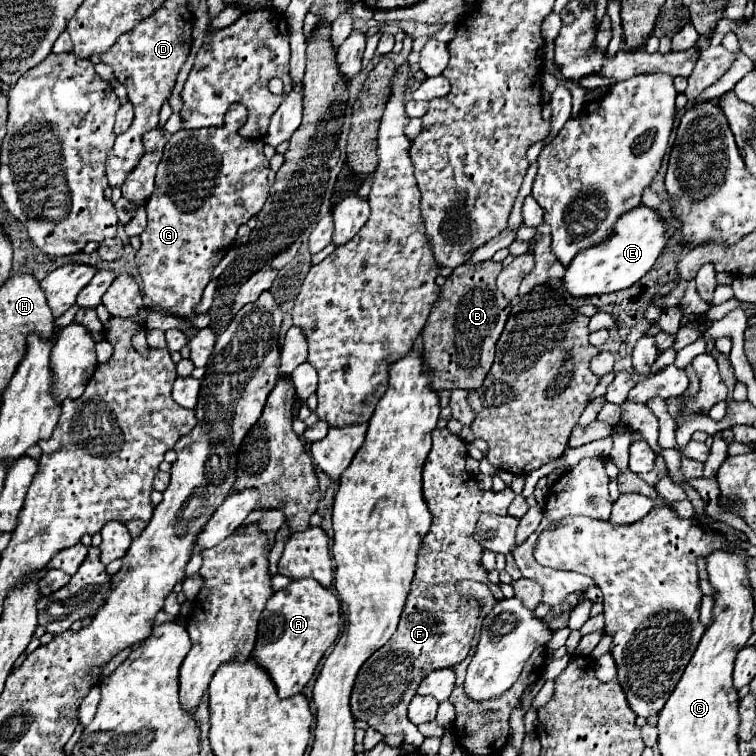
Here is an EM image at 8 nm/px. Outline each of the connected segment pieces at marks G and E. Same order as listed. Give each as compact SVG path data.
M231 105L223 127L207 127L195 131L181 129L175 133L163 149L155 191L145 203L147 227L141 233L143 245L135 257L143 281L143 293L151 305L171 311L179 317L195 317L193 307L201 301L203 289L211 281L213 267L233 245L237 229L245 225L253 215L257 215L269 197L269 161L263 155L263 141L249 141L237 133L239 125L245 121L245 113L247 109L243 109L243 105Z
M639 205L619 217L613 225L613 233L599 245L579 251L573 261L565 267L563 287L571 297L591 297L603 293L615 293L635 285L657 261L665 249L665 225L663 219L649 207Z

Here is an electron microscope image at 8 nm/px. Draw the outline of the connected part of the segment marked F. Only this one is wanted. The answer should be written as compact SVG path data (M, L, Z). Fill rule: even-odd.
M447 429L433 431L433 449L423 469L423 499L433 515L433 523L419 549L417 569L401 613L401 623L387 645L361 665L351 693L351 713L355 719L367 721L375 731L383 733L383 737L403 733L405 743L415 747L421 747L425 737L419 733L417 725L407 719L407 705L417 693L419 683L431 671L453 667L469 655L477 617L481 613L481 603L461 595L457 583L473 579L485 583L495 597L503 597L501 587L487 579L487 569L481 563L483 549L473 539L473 531L481 513L507 515L515 493L511 489L499 493L479 489L477 479L465 469L465 459L465 443L457 435Z

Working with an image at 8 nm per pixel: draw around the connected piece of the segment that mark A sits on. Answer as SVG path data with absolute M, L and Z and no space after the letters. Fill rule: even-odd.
M315 579L291 581L287 589L273 593L259 619L257 643L253 647L253 659L267 671L275 683L277 695L287 699L303 691L313 677L321 657L339 637L341 613L337 597L321 587Z

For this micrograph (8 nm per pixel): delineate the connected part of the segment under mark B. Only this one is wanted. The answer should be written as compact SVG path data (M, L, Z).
M491 259L467 263L455 269L441 287L441 295L435 301L431 317L423 329L425 365L431 371L435 391L473 391L483 385L483 379L487 377L495 359L495 345L511 315L511 303L503 297L503 293L499 293L495 285L501 269L501 263Z

